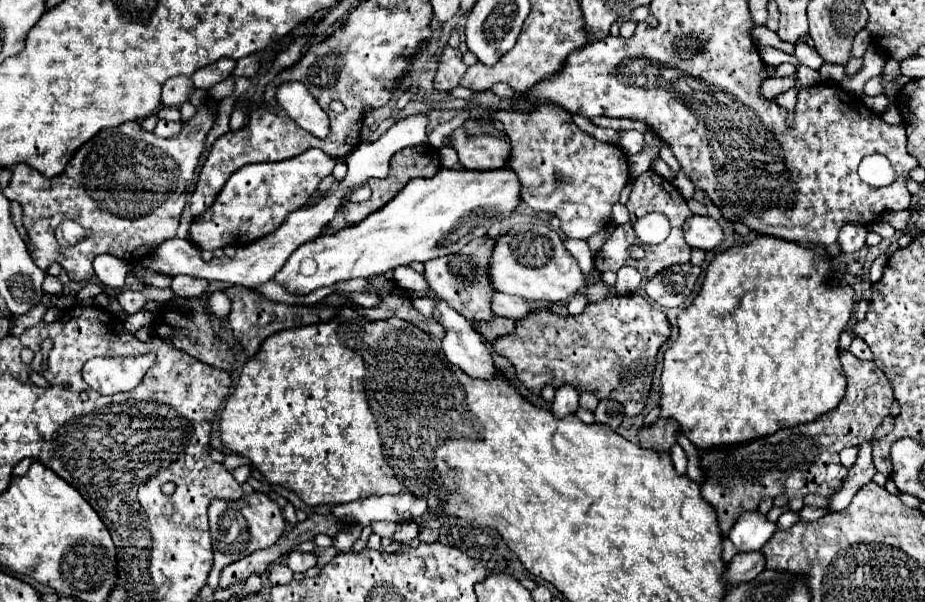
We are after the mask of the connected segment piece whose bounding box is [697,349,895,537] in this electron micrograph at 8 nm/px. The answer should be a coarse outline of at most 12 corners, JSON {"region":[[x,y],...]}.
{"region":[[841,349],[843,401],[815,423],[697,449],[721,535],[781,495],[829,497],[893,387]]}

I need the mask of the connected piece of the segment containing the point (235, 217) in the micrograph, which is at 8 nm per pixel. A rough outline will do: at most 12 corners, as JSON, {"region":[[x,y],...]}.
{"region":[[309,149],[241,167],[191,241],[215,251],[273,233],[335,159]]}

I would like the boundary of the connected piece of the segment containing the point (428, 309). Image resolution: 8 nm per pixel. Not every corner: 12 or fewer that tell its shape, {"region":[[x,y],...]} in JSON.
{"region":[[419,297],[413,307],[425,317],[433,313],[433,299]]}

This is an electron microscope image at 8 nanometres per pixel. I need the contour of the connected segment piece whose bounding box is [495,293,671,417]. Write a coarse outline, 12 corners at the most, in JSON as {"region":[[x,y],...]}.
{"region":[[641,295],[537,309],[499,337],[533,393],[639,415],[667,315]]}

